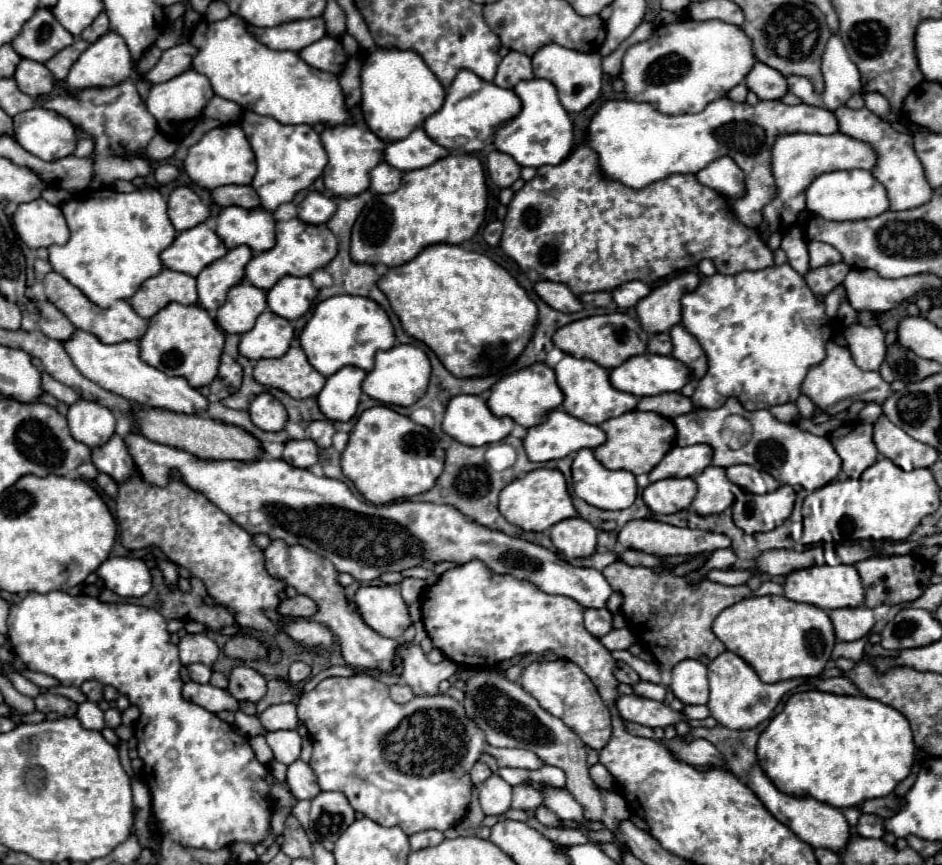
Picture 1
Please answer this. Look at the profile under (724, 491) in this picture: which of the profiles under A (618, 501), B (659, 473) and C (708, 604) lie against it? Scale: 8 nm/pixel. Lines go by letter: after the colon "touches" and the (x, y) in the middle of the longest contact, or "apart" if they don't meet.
A: apart
B: touches (702, 471)
C: apart

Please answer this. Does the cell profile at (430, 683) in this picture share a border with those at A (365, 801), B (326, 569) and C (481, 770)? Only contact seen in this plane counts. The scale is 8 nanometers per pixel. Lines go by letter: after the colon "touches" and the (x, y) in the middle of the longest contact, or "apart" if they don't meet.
A: touches (427, 695)
B: touches (396, 651)
C: apart

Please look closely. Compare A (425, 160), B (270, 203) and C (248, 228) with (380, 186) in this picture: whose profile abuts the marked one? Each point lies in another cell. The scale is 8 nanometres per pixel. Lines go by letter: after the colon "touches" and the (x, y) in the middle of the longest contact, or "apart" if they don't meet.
A: touches (393, 166)
B: apart
C: apart

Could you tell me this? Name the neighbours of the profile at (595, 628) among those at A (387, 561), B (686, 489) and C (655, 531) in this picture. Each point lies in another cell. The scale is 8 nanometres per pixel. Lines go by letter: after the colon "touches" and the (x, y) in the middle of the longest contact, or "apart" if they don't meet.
A: touches (594, 607)
B: apart
C: apart

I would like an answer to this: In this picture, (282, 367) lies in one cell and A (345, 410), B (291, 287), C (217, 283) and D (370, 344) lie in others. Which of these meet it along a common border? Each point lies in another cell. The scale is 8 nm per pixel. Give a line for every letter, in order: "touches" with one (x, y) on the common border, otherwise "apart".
A: touches (321, 388)
B: apart
C: apart
D: touches (310, 362)

